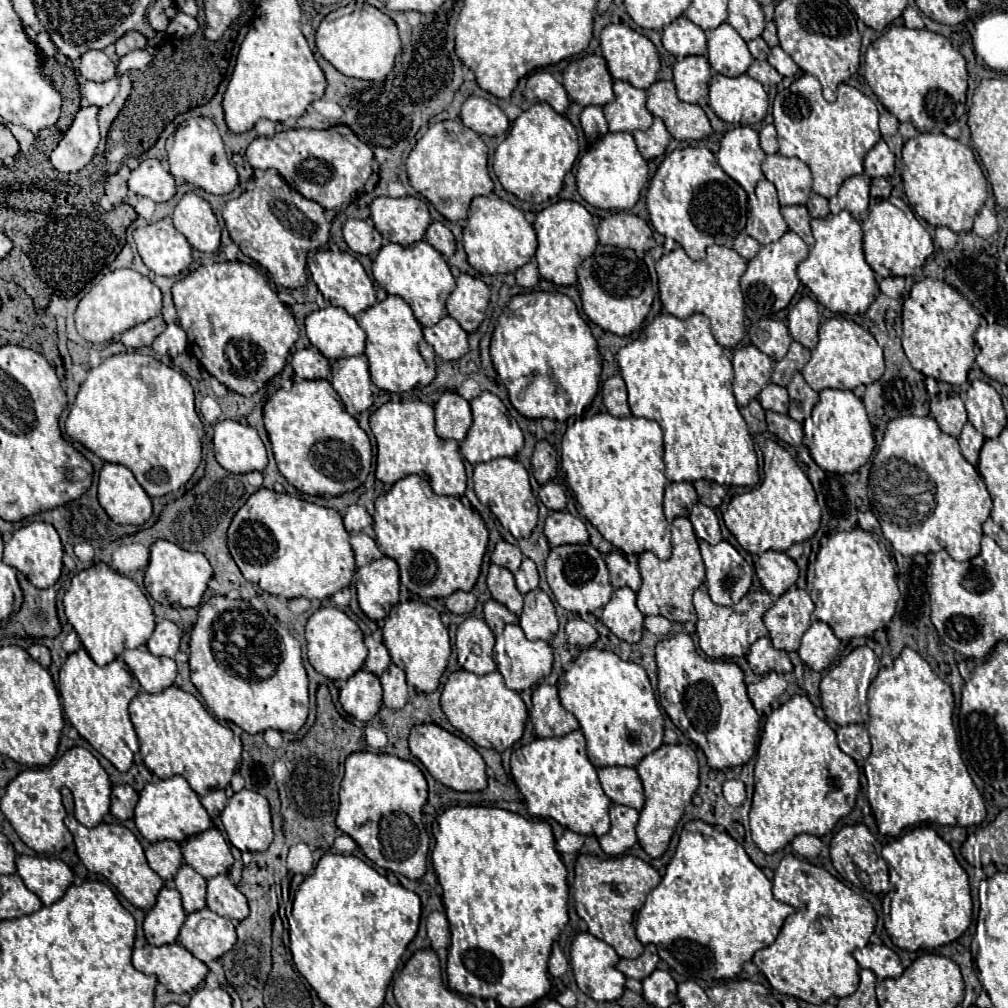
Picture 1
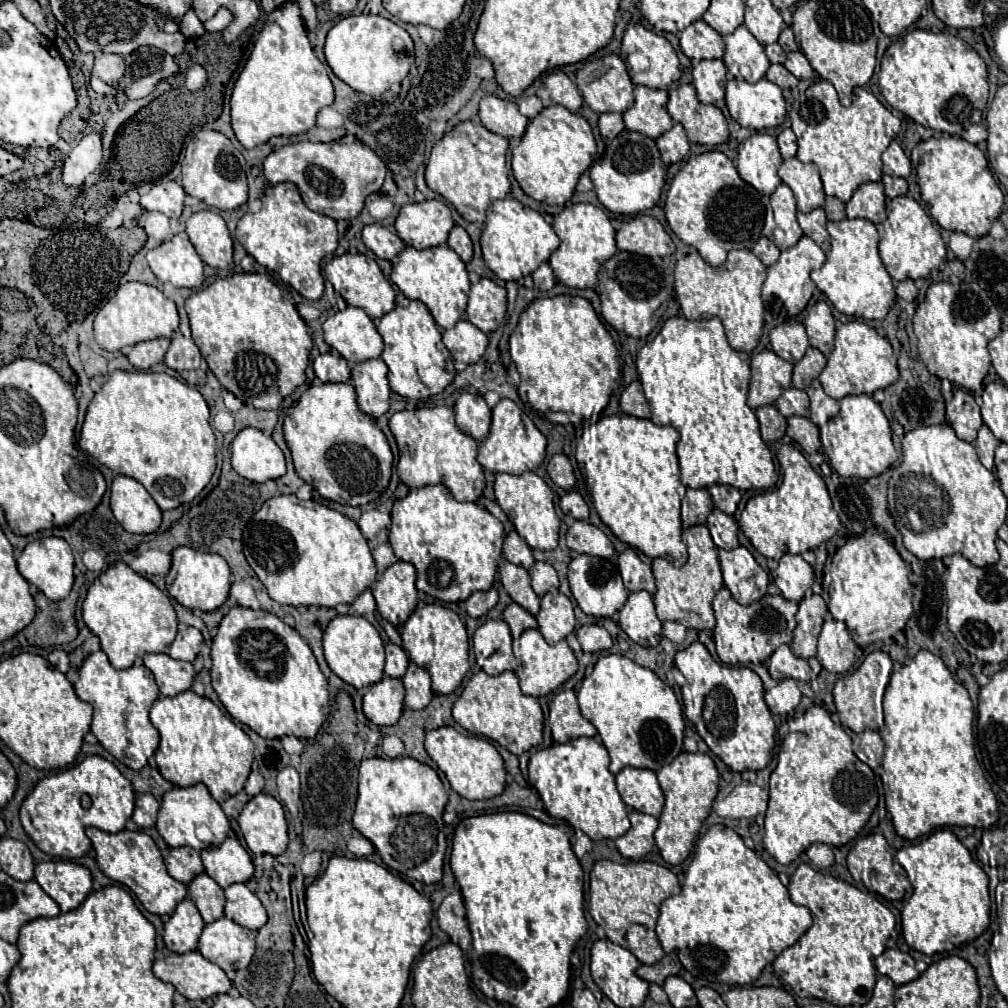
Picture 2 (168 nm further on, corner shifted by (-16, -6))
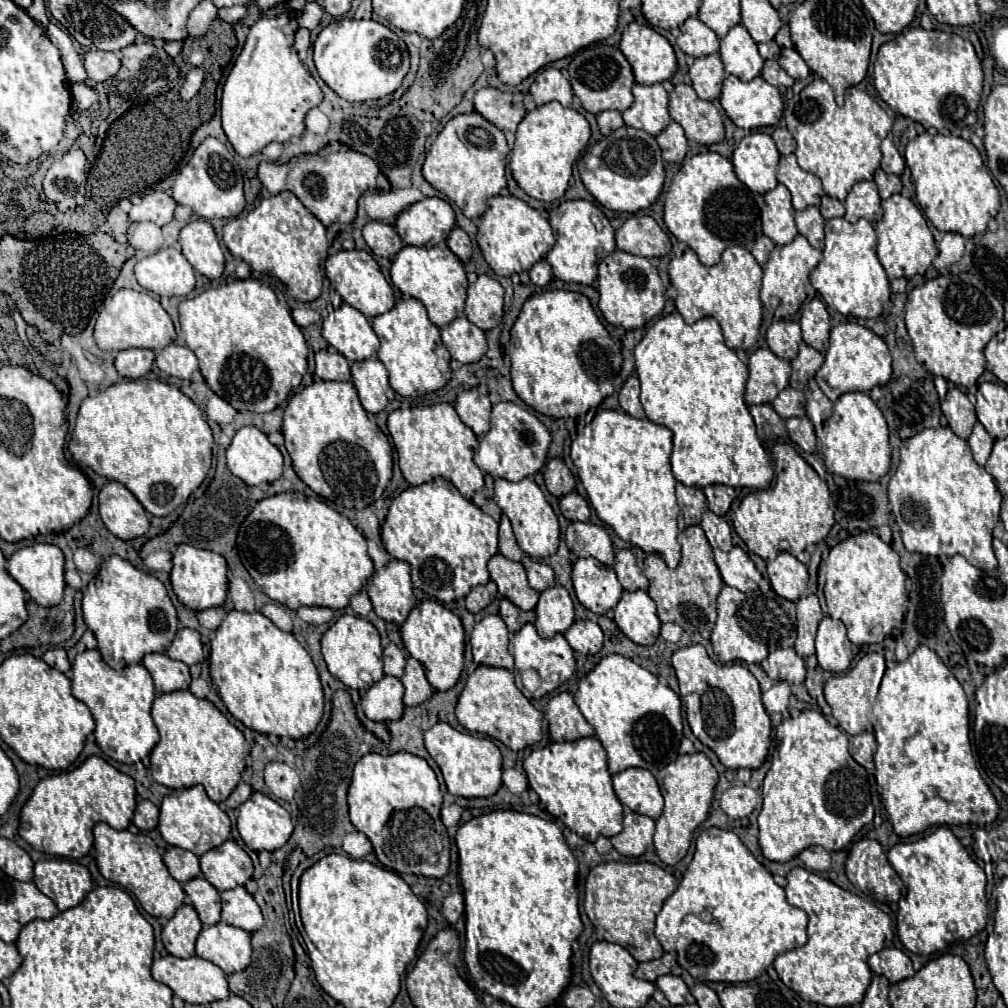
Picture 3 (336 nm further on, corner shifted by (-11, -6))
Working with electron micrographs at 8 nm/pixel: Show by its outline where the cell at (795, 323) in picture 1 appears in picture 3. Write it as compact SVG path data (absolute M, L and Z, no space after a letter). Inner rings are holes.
M813 298L801 308L801 330L803 340L813 346L817 352L825 352L829 348L829 330L831 330L831 318L827 314L825 304L819 298Z

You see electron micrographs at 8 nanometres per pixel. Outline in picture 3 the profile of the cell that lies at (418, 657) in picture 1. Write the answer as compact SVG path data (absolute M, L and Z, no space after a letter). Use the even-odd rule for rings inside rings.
M425 600L411 610L407 620L401 626L401 638L409 654L419 660L425 668L427 680L435 690L449 690L457 684L463 670L463 650L465 650L465 632L461 620L447 610L437 600Z

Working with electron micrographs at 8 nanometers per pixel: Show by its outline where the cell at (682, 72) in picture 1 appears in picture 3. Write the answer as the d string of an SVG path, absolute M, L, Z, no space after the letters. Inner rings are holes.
M709 54L703 58L697 58L693 66L689 68L689 76L693 82L693 88L701 100L715 100L721 94L721 86L725 80L723 62L719 54Z

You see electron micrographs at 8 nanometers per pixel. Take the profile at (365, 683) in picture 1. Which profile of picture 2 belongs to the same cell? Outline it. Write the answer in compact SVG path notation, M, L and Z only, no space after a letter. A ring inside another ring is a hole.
M384 676L380 682L372 684L364 694L362 710L366 718L376 726L392 726L402 714L404 688L402 682L390 676Z

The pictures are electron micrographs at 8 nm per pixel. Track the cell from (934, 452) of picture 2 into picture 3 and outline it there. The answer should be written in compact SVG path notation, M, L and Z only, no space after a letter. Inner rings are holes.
M927 428L901 444L901 464L889 482L889 502L895 522L901 528L903 544L909 552L929 556L961 554L975 568L983 568L985 572L997 566L997 558L991 548L991 532L999 520L1001 494L995 486L993 476L973 460L969 444L963 438L955 436L951 428Z

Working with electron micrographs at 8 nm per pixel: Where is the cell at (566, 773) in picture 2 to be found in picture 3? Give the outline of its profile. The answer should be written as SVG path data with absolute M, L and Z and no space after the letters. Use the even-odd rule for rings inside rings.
M595 736L579 738L575 742L553 742L539 748L525 758L523 768L529 786L539 794L547 812L581 838L595 842L597 836L611 838L623 830L623 806L613 792L607 754Z

